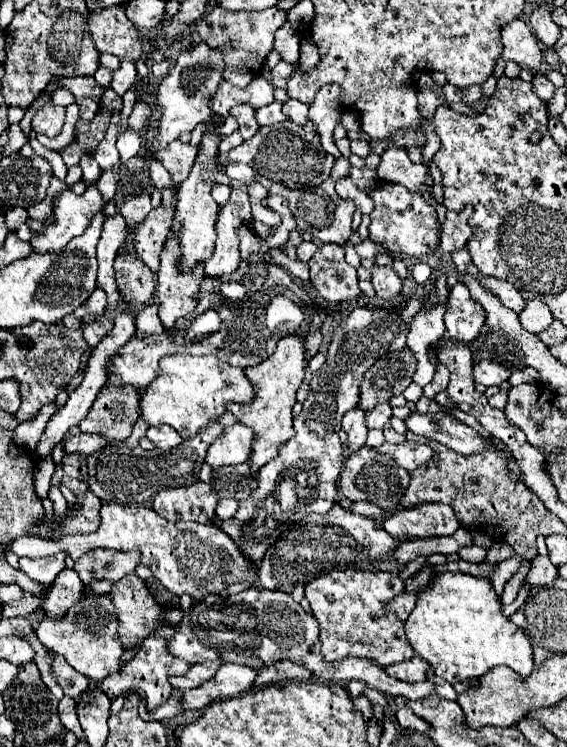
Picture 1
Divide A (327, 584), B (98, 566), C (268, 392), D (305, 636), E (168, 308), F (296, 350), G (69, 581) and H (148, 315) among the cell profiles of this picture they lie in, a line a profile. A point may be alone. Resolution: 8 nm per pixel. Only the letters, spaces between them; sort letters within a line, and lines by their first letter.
A
B
C F
D
E
G
H

